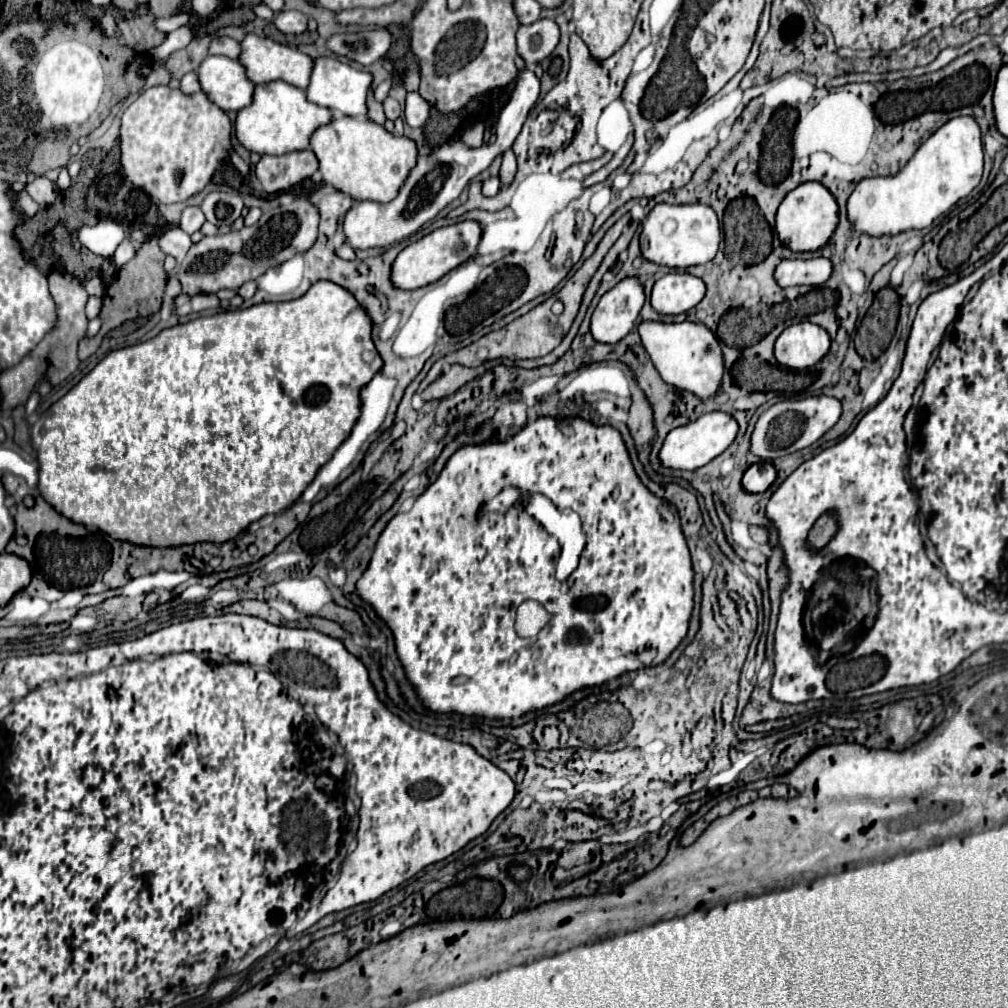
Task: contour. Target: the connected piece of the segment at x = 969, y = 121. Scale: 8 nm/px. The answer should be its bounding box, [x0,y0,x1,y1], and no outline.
[847,117,983,235]

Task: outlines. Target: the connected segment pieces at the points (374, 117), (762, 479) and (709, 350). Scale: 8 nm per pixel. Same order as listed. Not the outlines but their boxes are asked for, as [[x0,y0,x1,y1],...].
[[367,89,385,125],[743,461,777,493],[639,321,725,401]]

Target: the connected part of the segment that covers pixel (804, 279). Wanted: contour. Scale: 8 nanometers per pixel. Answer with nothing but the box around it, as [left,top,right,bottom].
[775,257,831,287]

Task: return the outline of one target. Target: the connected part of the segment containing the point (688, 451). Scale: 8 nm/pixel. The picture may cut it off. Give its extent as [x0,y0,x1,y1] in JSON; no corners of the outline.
[659,411,739,471]

